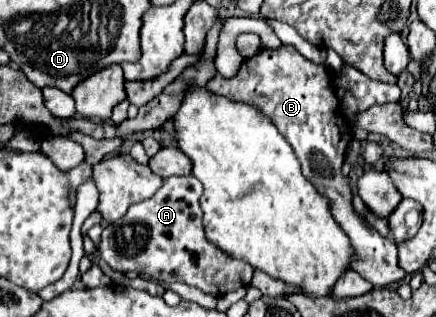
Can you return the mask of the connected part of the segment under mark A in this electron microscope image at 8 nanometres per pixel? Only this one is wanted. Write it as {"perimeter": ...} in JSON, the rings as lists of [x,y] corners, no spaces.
{"perimeter":[[[170,176],[162,188],[148,200],[132,204],[122,220],[104,226],[100,238],[102,258],[120,272],[138,272],[160,286],[184,282],[200,288],[210,296],[222,296],[250,284],[252,268],[244,262],[222,256],[204,236],[200,200],[202,184],[194,176]]]}

